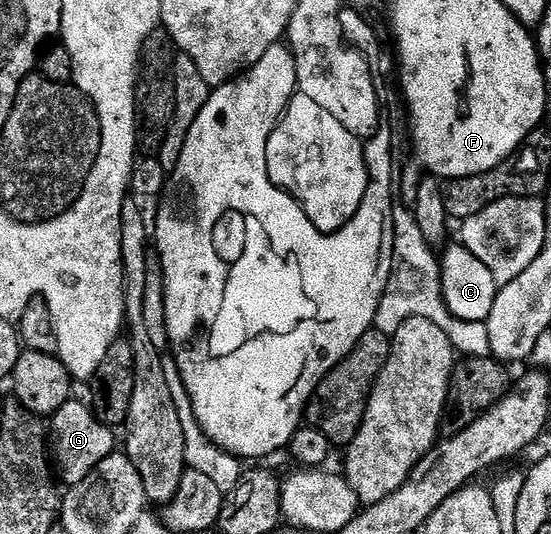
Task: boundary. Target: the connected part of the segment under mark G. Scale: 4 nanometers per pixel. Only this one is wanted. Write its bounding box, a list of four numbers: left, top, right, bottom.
[49,399,116,487]

